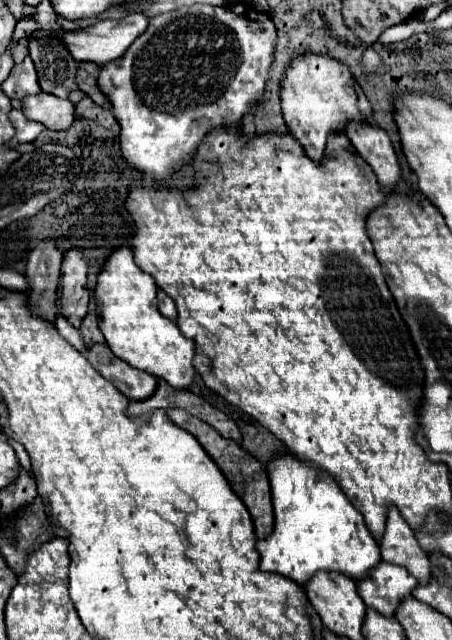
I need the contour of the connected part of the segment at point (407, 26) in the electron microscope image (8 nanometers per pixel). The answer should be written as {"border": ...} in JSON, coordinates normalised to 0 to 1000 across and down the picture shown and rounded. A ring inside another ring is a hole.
{"border":[[[900,31],[892,38],[878,38],[878,41],[865,41],[856,44],[843,59],[834,66],[843,69],[865,69],[865,66],[887,66],[887,63],[900,63],[909,59],[914,53],[927,53],[927,50],[940,50],[949,47],[945,34],[927,34],[927,31]]]}

